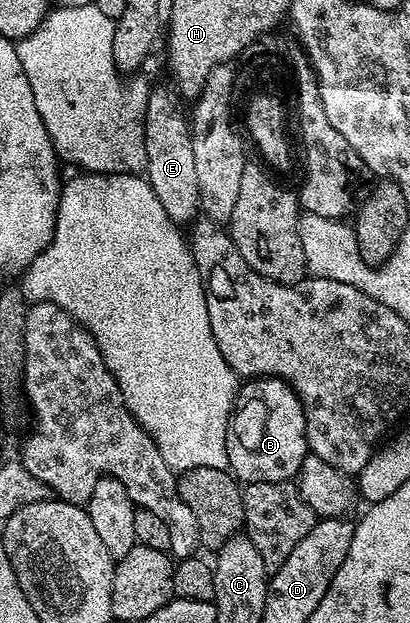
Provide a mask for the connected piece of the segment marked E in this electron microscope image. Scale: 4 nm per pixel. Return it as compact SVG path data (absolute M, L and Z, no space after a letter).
M173 87L149 89L144 126L144 178L152 186L152 190L156 190L156 198L160 198L164 214L168 214L174 224L186 226L199 215L202 199L196 178L196 158L192 154L190 121L187 109L185 112L181 103L183 101Z

